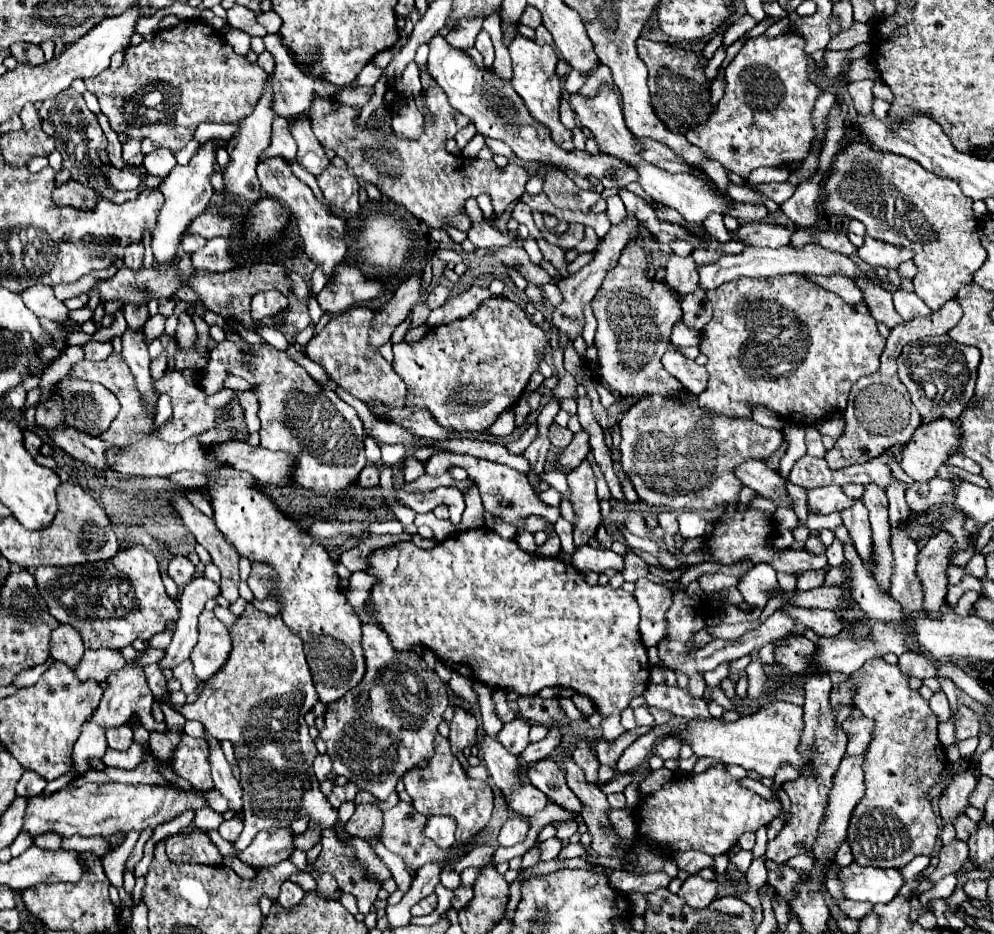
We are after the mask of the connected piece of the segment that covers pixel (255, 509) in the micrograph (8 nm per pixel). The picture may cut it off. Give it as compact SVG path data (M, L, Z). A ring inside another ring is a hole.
M220 465L208 471L206 477L208 483L204 491L214 509L218 531L236 547L240 557L246 557L252 565L262 563L276 571L280 581L274 595L282 603L280 615L290 631L304 641L306 661L320 701L328 705L344 697L344 693L356 687L364 677L364 657L360 649L362 623L340 587L336 563L322 545L310 539L290 515L280 511L278 505L260 491L252 473Z

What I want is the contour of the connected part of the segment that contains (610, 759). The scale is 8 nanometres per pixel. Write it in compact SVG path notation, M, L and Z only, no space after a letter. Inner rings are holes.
M648 725L648 727L636 727L636 729L632 729L632 731L626 731L618 741L604 741L604 739L598 739L598 741L594 741L594 751L596 751L596 755L598 755L598 761L602 763L602 765L608 765L608 767L616 767L616 763L618 763L618 759L620 759L620 755L624 753L624 749L626 747L630 747L636 739L640 739L642 735L646 735L646 733L650 733L652 731L652 727L654 725Z

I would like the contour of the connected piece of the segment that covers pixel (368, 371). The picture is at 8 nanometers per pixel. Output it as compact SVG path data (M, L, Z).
M352 307L344 313L332 315L322 333L306 345L306 355L326 371L330 381L338 383L344 391L370 407L374 401L382 401L386 407L404 407L404 381L394 373L390 363L384 363L380 353L372 353L372 349L368 349L368 325L372 323L372 313L372 309Z

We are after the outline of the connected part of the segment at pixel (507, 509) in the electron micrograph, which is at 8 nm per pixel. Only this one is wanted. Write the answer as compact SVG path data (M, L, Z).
M438 453L434 455L428 463L426 463L426 473L428 475L442 475L446 473L452 465L456 467L464 467L468 471L468 475L472 477L472 481L480 487L480 497L484 503L484 509L488 515L492 515L494 519L500 519L504 523L510 523L514 527L524 527L524 519L530 517L526 511L520 513L518 509L558 509L558 507L548 507L544 505L538 495L532 491L530 481L526 479L526 475L518 473L516 469L510 469L508 465L500 465L500 463L492 463L486 459L476 459L472 455L458 455L458 453Z

